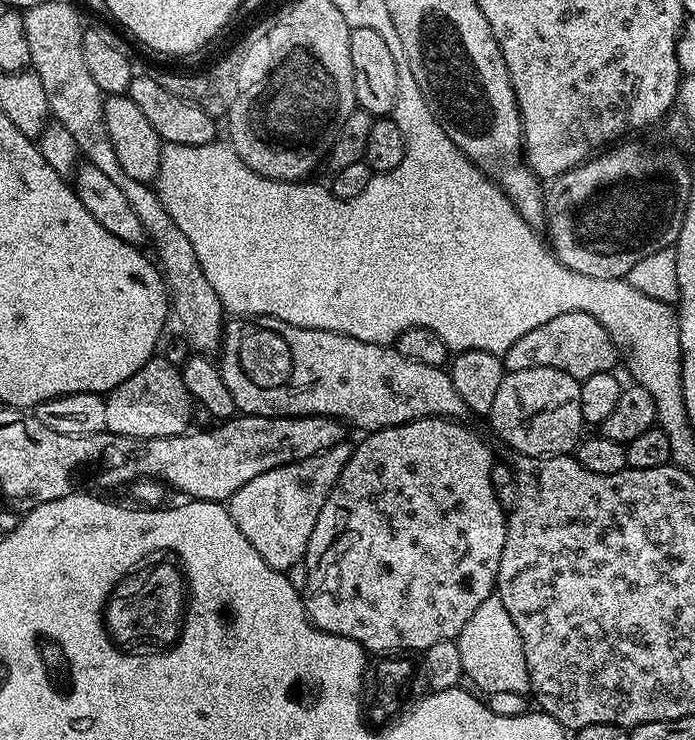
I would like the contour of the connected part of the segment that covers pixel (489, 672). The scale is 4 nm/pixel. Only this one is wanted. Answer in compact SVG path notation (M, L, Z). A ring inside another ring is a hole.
M493 594L490 598L486 598L486 602L482 602L482 606L474 610L474 614L470 614L470 622L462 626L455 642L461 654L463 675L468 680L472 679L473 689L481 688L481 690L476 690L484 694L502 690L523 693L529 691L526 654L522 646L522 638L510 614L506 614L506 606L502 606L499 596Z

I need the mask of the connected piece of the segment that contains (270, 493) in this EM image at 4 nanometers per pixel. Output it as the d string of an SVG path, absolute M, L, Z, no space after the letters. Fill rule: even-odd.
M345 442L322 454L314 454L314 458L266 470L266 474L258 474L254 482L246 482L246 486L226 502L228 513L234 518L234 526L246 534L246 542L262 554L269 566L285 570L303 561L314 522L318 522L320 507L338 482L352 450L353 445Z

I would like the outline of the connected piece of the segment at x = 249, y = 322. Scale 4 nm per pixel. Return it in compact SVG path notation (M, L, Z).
M269 316L232 318L223 325L219 356L218 367L234 397L236 411L246 416L333 416L367 434L431 416L464 418L469 415L462 398L458 398L458 390L454 390L451 375L444 368L422 366L422 362L402 358L395 347L362 342L330 330L299 328Z

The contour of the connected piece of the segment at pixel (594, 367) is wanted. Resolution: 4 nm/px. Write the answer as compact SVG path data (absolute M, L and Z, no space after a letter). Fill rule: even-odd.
M579 311L558 314L558 318L550 318L550 322L530 330L530 334L522 334L522 338L518 338L518 342L514 342L510 350L502 353L502 359L508 372L553 368L569 372L576 380L581 381L590 378L590 374L613 371L617 367L616 352L618 356L618 345L608 328L602 326L598 318Z

